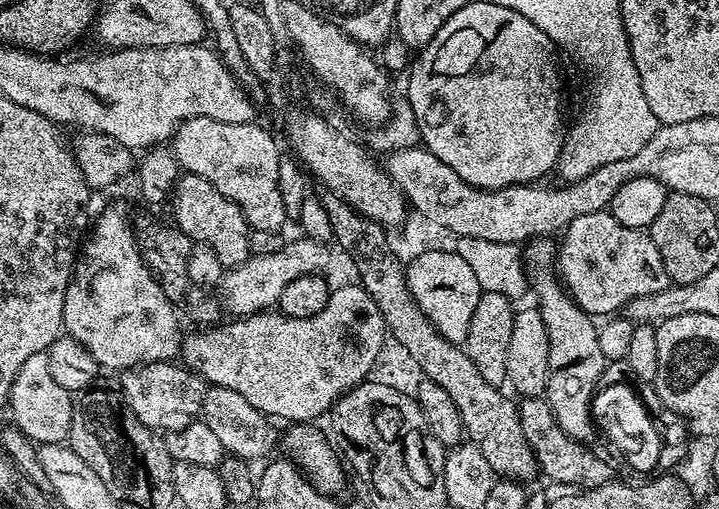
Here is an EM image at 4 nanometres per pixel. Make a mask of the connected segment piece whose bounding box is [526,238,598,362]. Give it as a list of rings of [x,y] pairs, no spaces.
[[[536,238],[527,245],[526,248],[526,271],[530,277],[530,288],[534,293],[536,291],[535,303],[542,314],[542,322],[546,322],[546,334],[548,335],[548,345],[550,346],[550,354],[548,362],[574,362],[580,358],[588,358],[598,350],[598,324],[593,317],[577,306],[572,295],[564,287],[563,283],[558,279],[557,273],[554,271],[554,265],[558,260],[558,248],[555,243],[551,244],[551,239]]]

